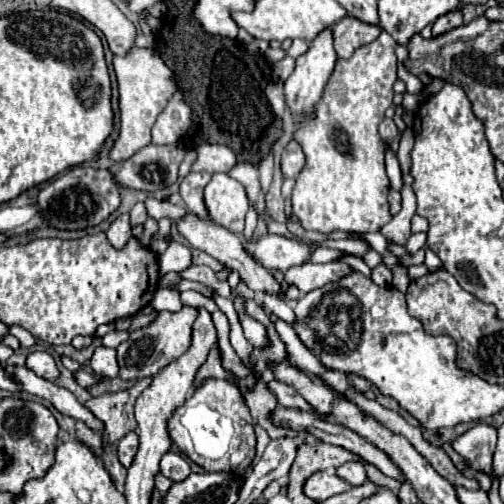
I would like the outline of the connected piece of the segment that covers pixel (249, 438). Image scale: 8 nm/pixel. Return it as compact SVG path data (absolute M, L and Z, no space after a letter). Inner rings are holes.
M208 379L202 383L202 387L198 387L194 395L174 411L168 421L168 431L178 449L204 471L224 471L244 479L252 465L256 447L254 423L250 411L246 411L246 405L242 403L242 393L234 383L220 379Z

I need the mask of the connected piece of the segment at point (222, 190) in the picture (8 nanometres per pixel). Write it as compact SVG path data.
M214 173L204 189L204 205L214 223L232 233L244 231L244 217L248 211L248 197L236 179L226 173Z

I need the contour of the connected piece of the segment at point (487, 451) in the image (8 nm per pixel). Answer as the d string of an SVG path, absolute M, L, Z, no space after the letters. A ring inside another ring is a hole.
M476 423L472 429L452 441L456 453L460 453L470 467L478 471L492 471L492 445L496 445L496 427Z

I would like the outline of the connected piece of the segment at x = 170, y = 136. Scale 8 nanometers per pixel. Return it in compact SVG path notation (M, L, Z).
M176 91L152 127L152 143L154 145L176 143L180 135L188 131L190 117L192 117L190 107L186 107L186 103L182 101L182 93Z

